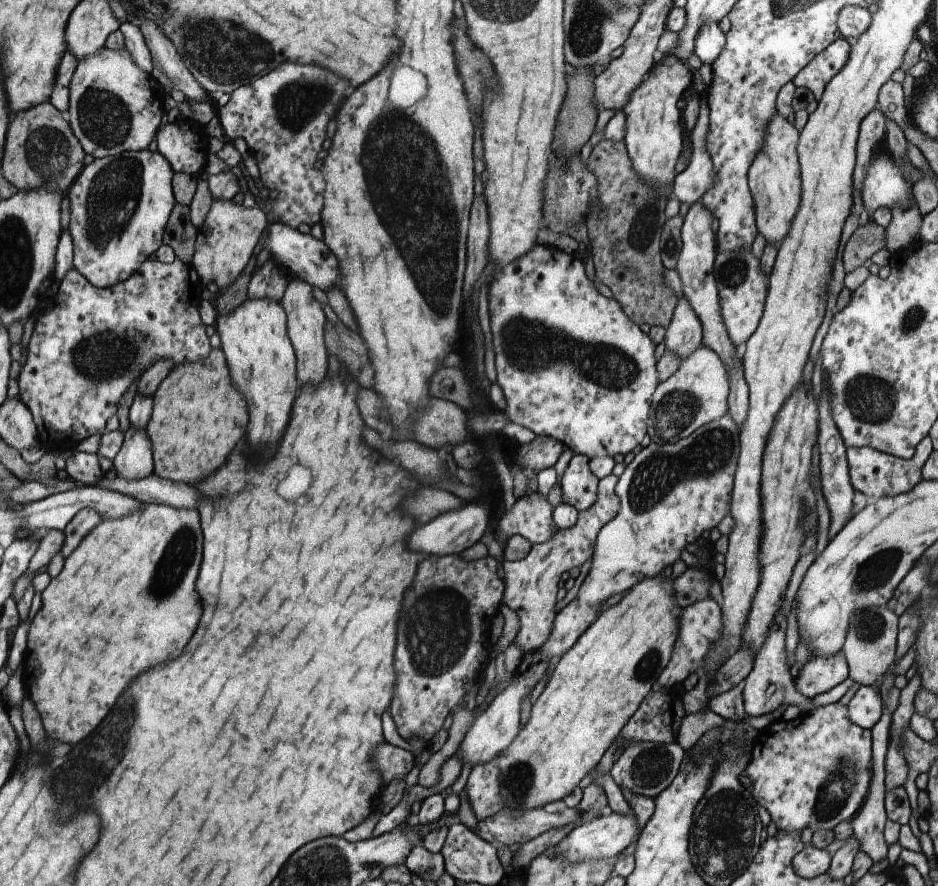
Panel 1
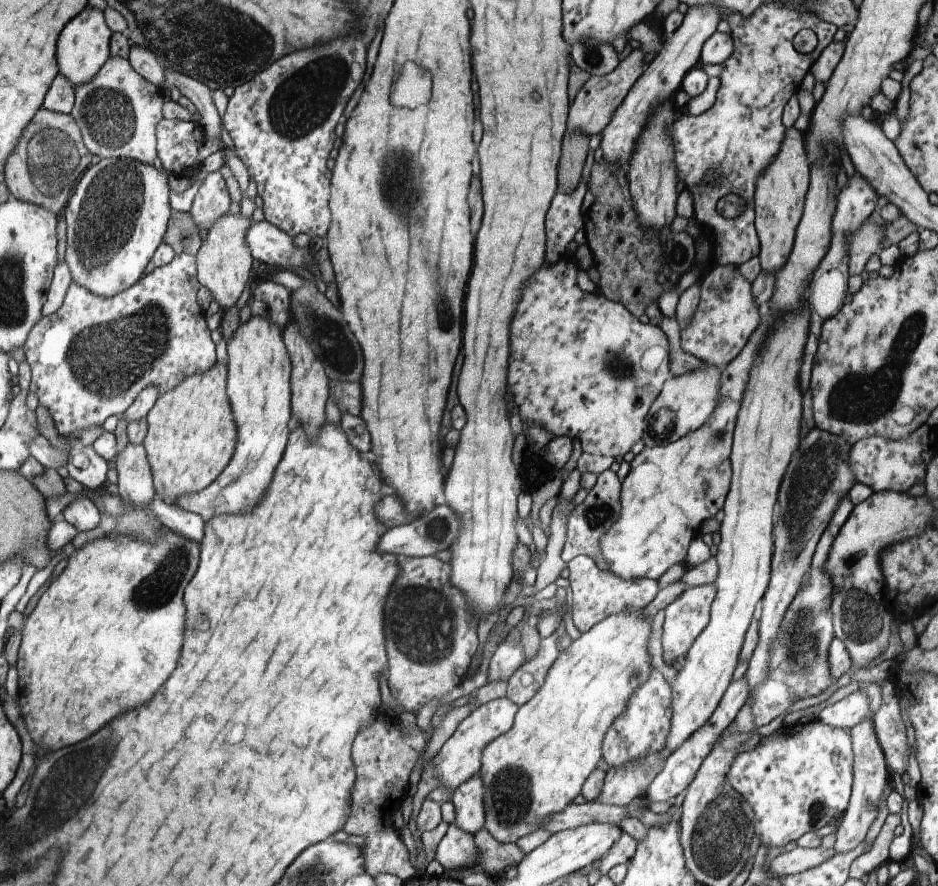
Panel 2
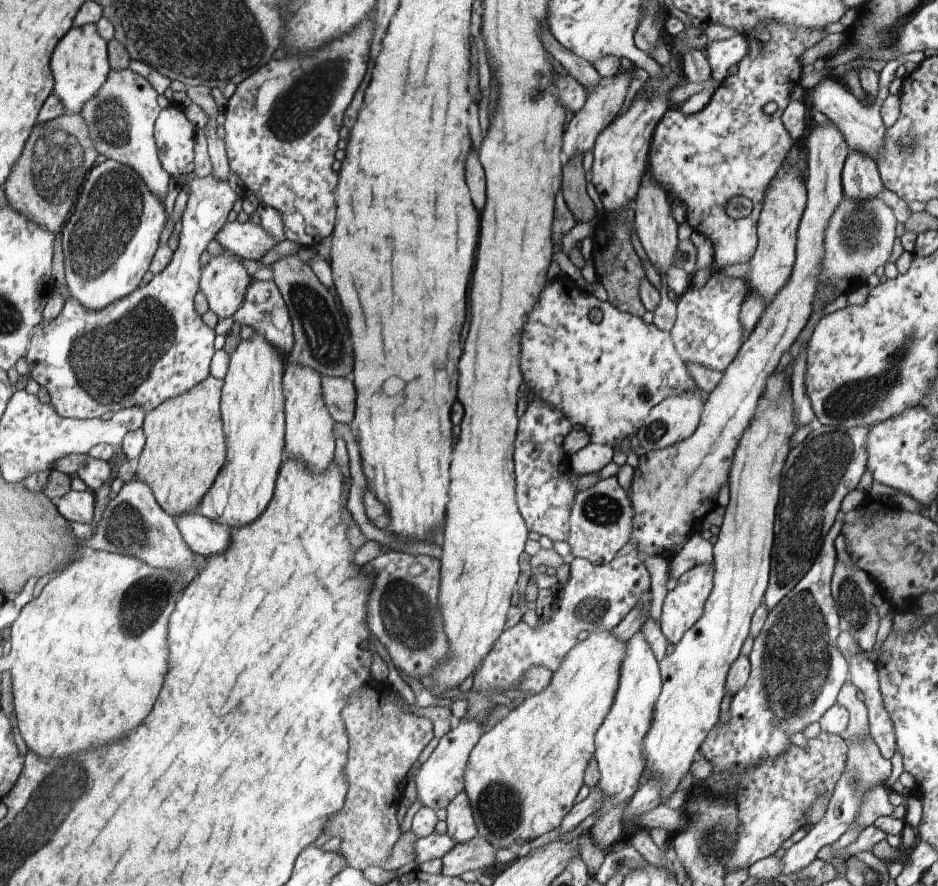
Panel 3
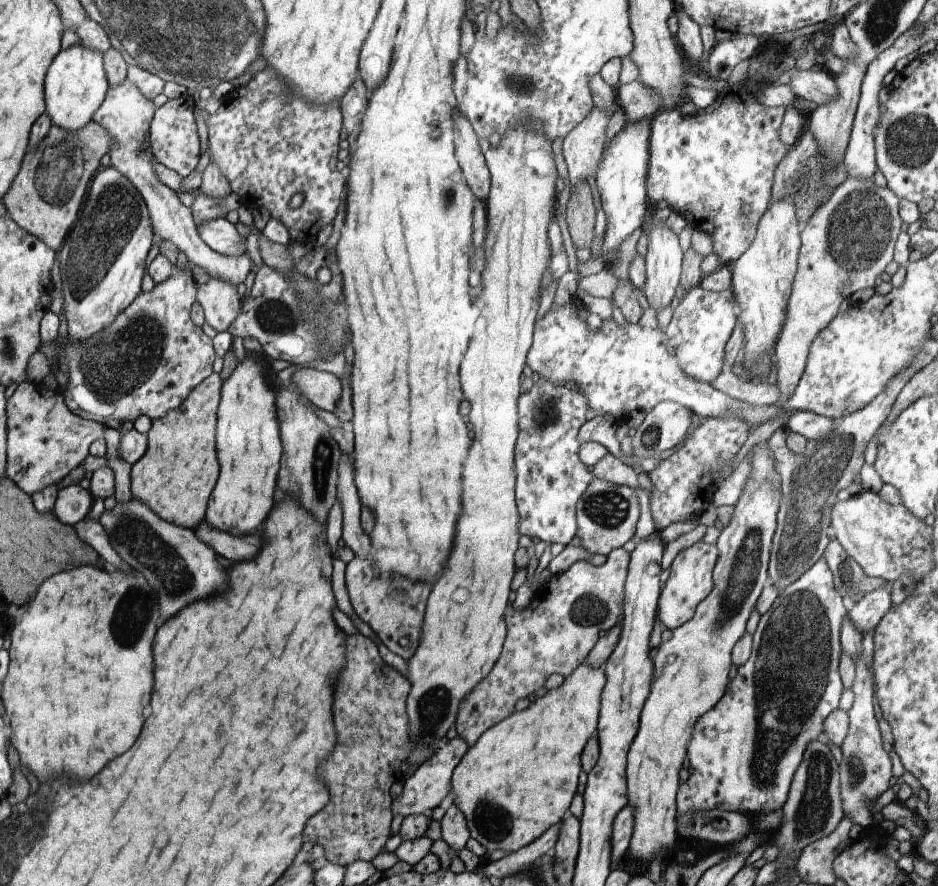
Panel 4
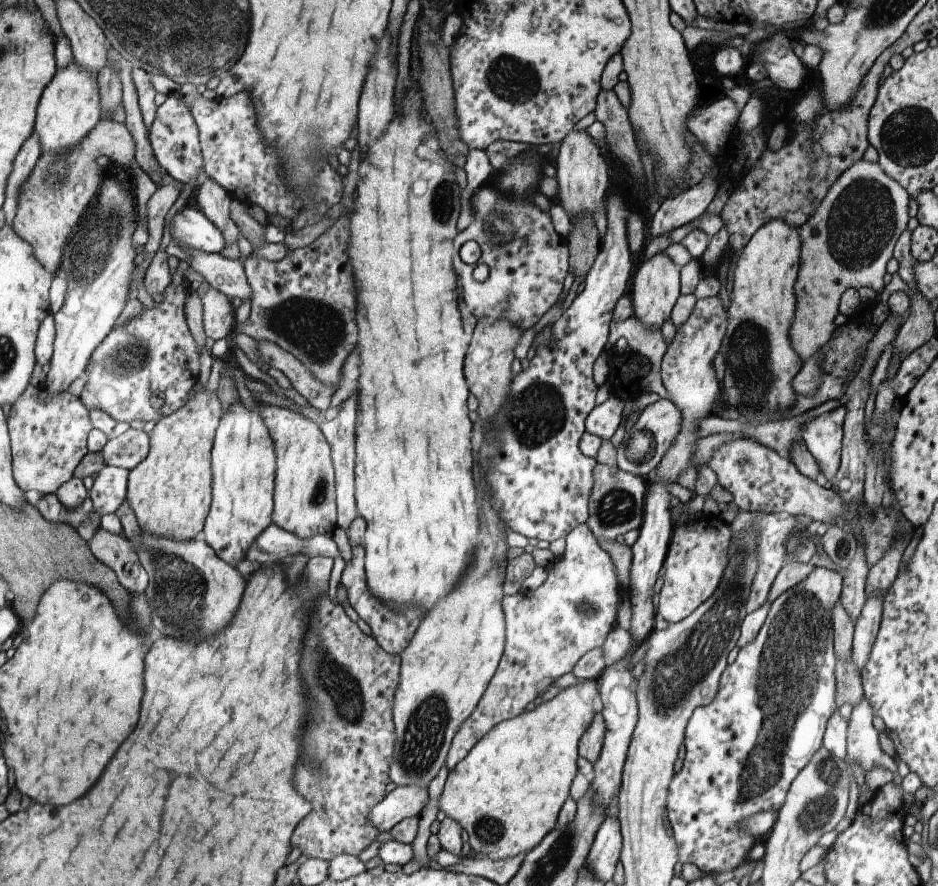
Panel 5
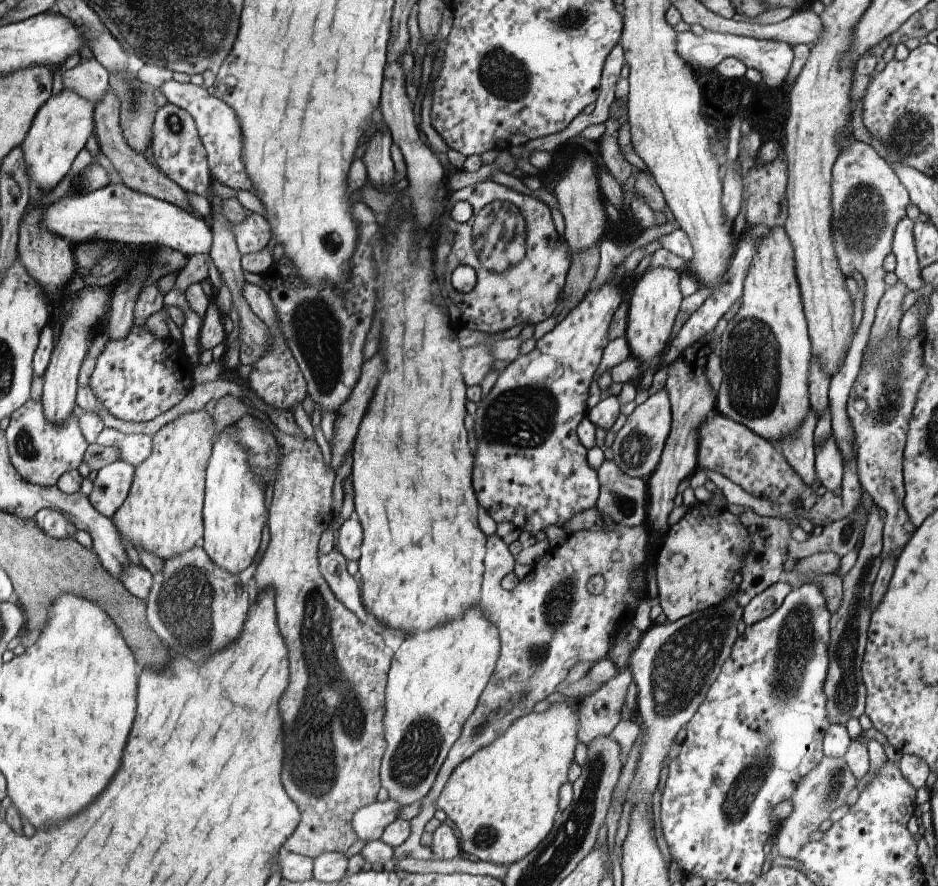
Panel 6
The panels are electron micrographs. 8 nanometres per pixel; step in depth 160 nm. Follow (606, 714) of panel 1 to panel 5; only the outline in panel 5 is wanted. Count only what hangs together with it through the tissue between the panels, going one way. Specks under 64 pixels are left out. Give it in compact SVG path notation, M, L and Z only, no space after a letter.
M580 679L578 684L558 692L552 700L537 702L534 710L523 711L515 718L500 722L449 772L438 808L468 833L472 854L482 853L490 860L526 854L557 827L560 808L568 799L570 785L577 774L580 738L598 712L597 682L596 679Z

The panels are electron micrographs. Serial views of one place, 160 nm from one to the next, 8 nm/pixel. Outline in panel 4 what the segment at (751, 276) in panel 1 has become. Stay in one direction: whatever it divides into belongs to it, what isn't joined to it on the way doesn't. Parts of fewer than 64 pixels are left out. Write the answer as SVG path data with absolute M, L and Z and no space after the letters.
M700 285L685 292L673 310L673 317L666 328L667 345L679 369L694 380L711 385L723 370L725 346L738 321L733 290L714 292Z

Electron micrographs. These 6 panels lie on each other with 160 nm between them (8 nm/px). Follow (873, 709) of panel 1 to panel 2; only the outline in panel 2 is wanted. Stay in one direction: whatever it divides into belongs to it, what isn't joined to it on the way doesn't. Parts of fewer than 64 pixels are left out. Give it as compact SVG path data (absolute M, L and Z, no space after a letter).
M861 690L855 691L834 705L824 708L818 718L828 726L849 728L867 718L872 718L868 697Z

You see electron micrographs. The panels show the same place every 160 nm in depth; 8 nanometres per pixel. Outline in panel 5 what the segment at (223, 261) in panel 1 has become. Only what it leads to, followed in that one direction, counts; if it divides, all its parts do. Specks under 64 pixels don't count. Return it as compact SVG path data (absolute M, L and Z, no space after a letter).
M211 287L199 296L203 305L203 328L206 337L215 342L225 339L228 332L236 327L232 300Z

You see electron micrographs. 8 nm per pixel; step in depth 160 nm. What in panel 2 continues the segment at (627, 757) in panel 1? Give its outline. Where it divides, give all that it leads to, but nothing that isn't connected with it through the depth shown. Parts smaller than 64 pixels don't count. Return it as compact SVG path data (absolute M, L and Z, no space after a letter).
M652 751L622 766L610 767L600 796L592 803L623 807L636 797L643 799L665 762L659 752Z

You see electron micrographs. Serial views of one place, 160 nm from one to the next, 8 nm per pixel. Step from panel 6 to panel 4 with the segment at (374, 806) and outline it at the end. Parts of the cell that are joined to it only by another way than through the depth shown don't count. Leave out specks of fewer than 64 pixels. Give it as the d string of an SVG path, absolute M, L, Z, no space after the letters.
M460 736L448 739L429 760L420 765L417 770L404 782L402 793L394 799L394 814L405 816L433 811L452 790L451 778L456 766L468 752L469 746Z

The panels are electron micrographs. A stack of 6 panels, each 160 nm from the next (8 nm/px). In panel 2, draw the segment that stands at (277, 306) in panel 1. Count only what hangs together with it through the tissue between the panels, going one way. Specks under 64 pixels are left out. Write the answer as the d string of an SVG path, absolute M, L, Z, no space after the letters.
M252 315L247 322L240 323L232 338L227 342L228 378L230 378L230 402L234 402L234 418L238 418L238 454L234 454L234 462L226 466L226 474L197 493L186 493L174 501L182 510L200 515L205 521L221 514L248 513L264 496L272 472L282 460L286 440L288 440L288 422L290 422L290 355L285 345L284 331L269 319Z

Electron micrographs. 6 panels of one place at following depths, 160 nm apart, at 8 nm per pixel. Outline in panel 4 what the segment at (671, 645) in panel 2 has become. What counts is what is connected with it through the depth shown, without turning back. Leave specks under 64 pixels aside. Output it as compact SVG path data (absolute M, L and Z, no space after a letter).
M701 540L676 556L657 606L657 618L664 623L666 629L673 631L686 624L694 616L698 603L710 594L713 589L713 570L718 553L715 544L706 544Z

